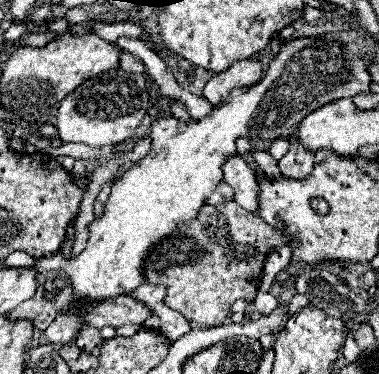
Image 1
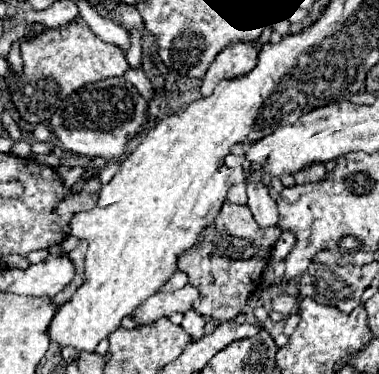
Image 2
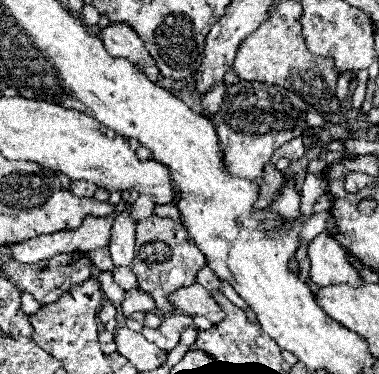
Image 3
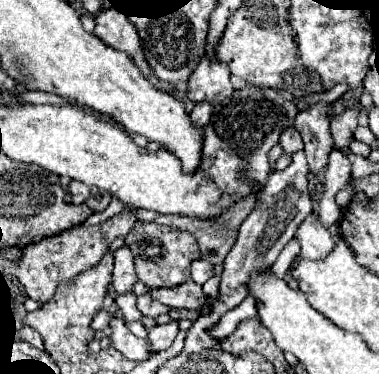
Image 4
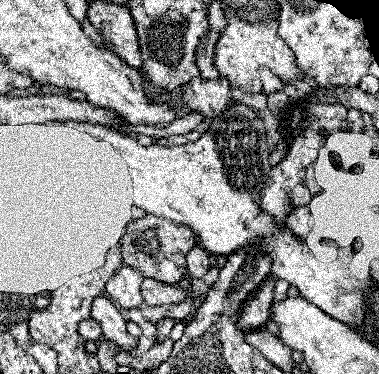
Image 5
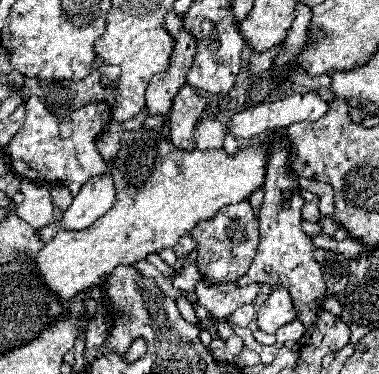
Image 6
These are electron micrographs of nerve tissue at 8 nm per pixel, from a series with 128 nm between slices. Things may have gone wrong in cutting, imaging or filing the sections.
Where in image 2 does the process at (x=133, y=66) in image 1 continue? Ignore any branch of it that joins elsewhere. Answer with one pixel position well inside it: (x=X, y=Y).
(x=135, y=76)

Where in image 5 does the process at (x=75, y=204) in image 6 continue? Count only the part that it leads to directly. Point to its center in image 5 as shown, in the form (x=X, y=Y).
(x=306, y=222)

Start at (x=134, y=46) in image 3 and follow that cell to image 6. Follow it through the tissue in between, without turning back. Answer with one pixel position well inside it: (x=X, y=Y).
(x=273, y=12)

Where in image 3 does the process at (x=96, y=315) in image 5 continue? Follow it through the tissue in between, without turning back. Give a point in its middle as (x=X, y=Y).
(x=141, y=355)

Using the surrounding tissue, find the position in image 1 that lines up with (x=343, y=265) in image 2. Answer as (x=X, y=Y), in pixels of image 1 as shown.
(x=332, y=268)

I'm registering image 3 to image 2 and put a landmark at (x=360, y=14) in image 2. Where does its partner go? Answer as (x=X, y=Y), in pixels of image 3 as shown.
(x=7, y=11)

